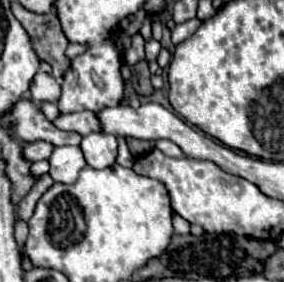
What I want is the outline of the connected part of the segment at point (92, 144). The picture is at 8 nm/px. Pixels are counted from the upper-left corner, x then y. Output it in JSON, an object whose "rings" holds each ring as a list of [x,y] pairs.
{"rings":[[[91,132],[81,142],[83,156],[91,168],[107,168],[117,158],[117,138],[113,134]]]}

